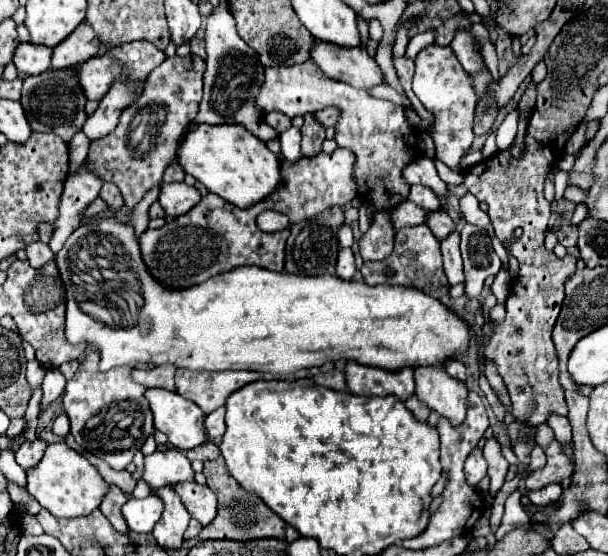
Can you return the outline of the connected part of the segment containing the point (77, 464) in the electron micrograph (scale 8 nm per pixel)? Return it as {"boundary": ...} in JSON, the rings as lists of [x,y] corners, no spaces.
{"boundary":[[[65,442],[49,444],[43,460],[27,472],[27,492],[33,494],[39,504],[49,510],[55,518],[79,518],[99,508],[109,484],[101,478],[97,468],[89,464],[81,454],[71,450]]]}

